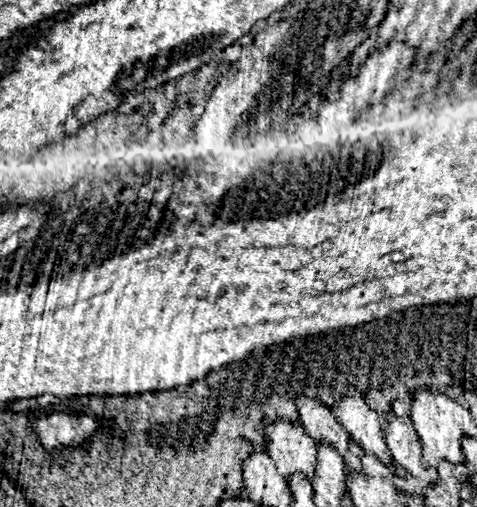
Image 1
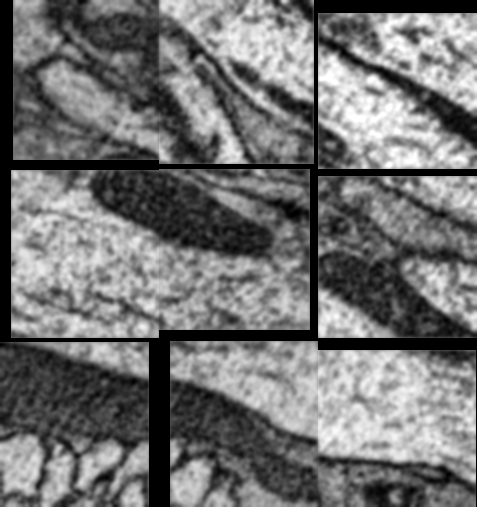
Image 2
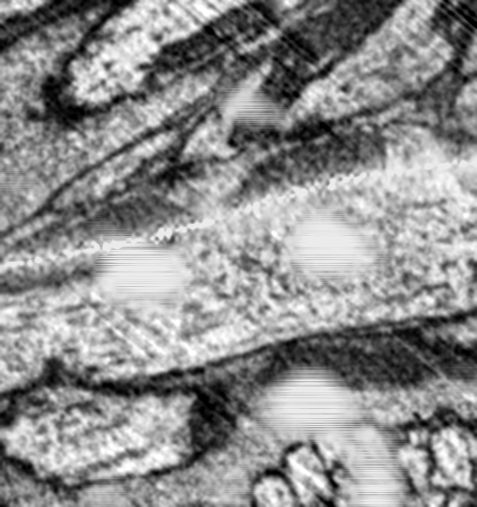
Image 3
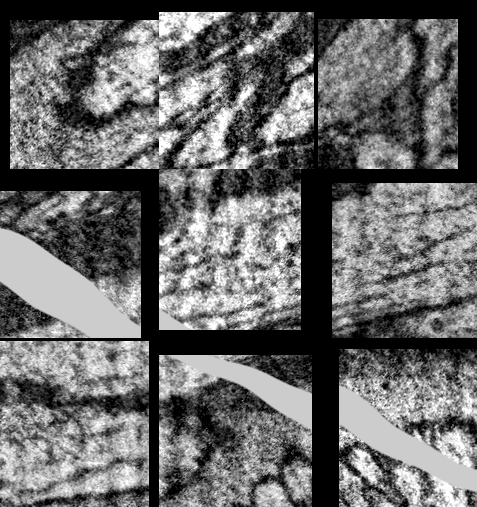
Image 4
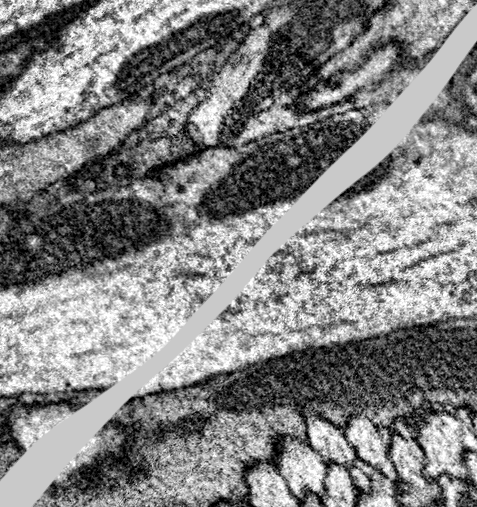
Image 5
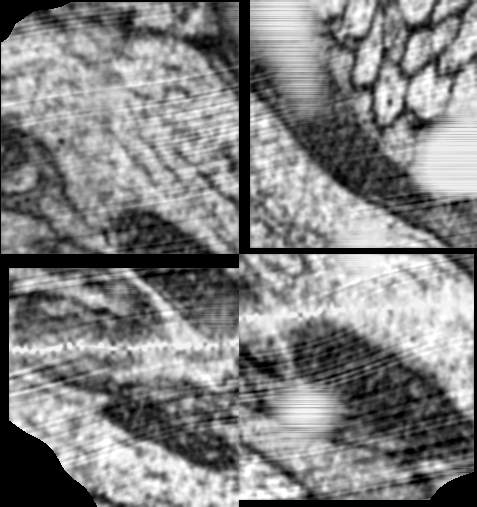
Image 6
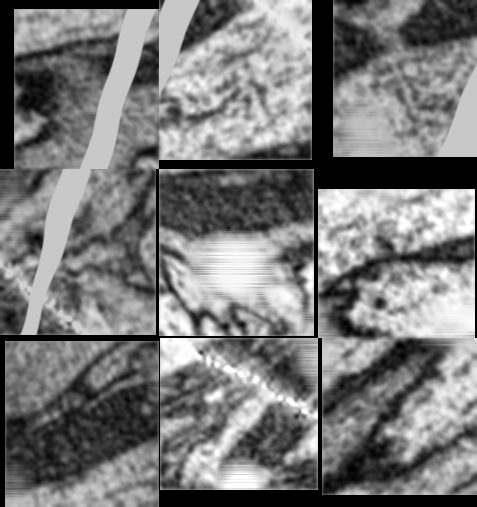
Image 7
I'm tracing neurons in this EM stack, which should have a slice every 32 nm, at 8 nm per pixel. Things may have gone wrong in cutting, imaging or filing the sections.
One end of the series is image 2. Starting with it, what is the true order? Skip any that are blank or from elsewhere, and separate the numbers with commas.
2, 1, 5, 6, 7, 3, 4

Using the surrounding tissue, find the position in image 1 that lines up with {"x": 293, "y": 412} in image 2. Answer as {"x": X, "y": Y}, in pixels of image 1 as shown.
{"x": 173, "y": 366}

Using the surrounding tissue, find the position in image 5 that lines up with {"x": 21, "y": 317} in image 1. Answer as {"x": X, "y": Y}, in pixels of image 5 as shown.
{"x": 9, "y": 316}

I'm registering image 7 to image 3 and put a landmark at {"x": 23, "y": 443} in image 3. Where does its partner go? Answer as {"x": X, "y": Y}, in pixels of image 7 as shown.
{"x": 364, "y": 319}

